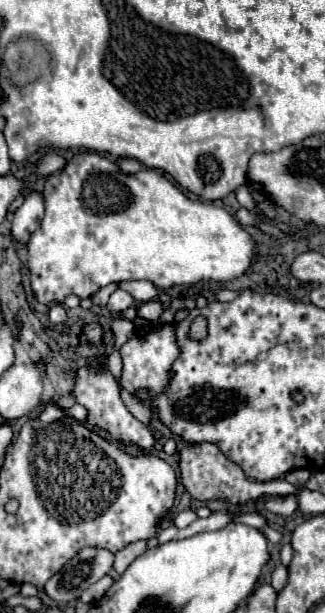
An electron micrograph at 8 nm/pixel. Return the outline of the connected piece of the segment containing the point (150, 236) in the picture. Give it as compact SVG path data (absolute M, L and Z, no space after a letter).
M83 152L73 156L63 170L47 176L43 198L45 216L27 242L31 288L41 304L63 302L69 294L89 298L99 288L123 280L149 280L161 290L199 280L227 282L241 276L251 264L251 238L225 208L187 198L153 168L125 174L109 158Z

